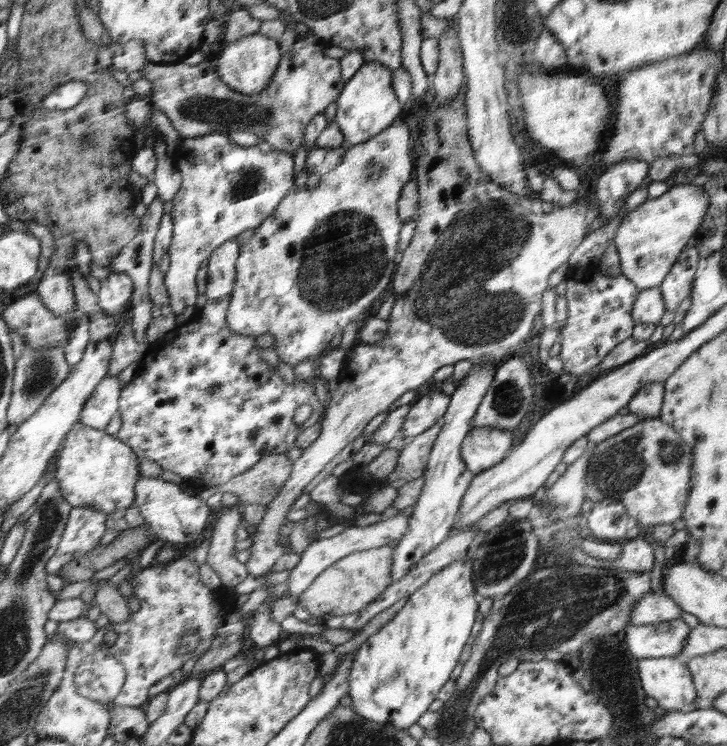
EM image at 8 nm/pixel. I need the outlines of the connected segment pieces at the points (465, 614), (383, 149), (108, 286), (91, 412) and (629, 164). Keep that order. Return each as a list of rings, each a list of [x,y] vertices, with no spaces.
[[[458,558],[430,578],[408,597],[408,601],[388,624],[354,650],[350,674],[352,681],[348,695],[358,715],[374,722],[392,723],[398,729],[408,730],[409,726],[428,712],[430,704],[436,700],[436,692],[450,680],[450,674],[456,668],[476,622],[479,604],[476,603],[476,589],[472,581],[473,558]]]
[[[394,122],[394,125],[382,133],[378,133],[376,137],[361,144],[352,146],[350,150],[344,154],[339,166],[333,168],[330,172],[321,176],[320,182],[316,188],[309,190],[307,188],[298,187],[292,194],[286,194],[282,198],[282,202],[276,206],[272,215],[264,219],[254,231],[254,236],[248,240],[248,243],[240,247],[239,257],[236,259],[236,280],[233,286],[230,300],[230,308],[228,314],[229,328],[236,331],[238,335],[257,337],[260,334],[270,334],[274,338],[274,348],[278,358],[284,364],[290,366],[298,366],[304,360],[314,361],[328,348],[332,336],[340,335],[344,328],[352,322],[360,327],[360,323],[364,322],[368,316],[372,316],[372,308],[376,304],[376,300],[380,298],[380,294],[390,286],[392,274],[397,270],[394,264],[394,258],[398,254],[398,236],[404,222],[400,217],[398,204],[400,202],[400,192],[403,192],[405,185],[408,184],[412,170],[414,170],[414,162],[410,158],[410,130],[406,126],[406,122]]]
[[[111,272],[101,280],[100,290],[97,293],[100,314],[127,315],[126,308],[133,296],[134,286],[130,275]]]
[[[106,376],[82,409],[81,423],[84,426],[105,430],[112,416],[119,410],[120,393],[121,387],[117,376]]]
[[[626,160],[621,164],[610,166],[610,168],[604,170],[595,188],[596,198],[598,198],[597,206],[600,206],[600,217],[602,217],[604,225],[620,211],[622,202],[630,196],[630,193],[634,192],[636,188],[643,186],[648,181],[647,175],[650,167],[650,164],[642,160]]]

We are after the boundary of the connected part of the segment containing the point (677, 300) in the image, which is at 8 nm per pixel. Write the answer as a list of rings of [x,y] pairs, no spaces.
[[[686,246],[672,270],[666,274],[659,290],[662,299],[665,300],[666,310],[672,312],[687,311],[692,304],[692,286],[696,276],[697,266],[699,263],[698,249],[695,246]]]

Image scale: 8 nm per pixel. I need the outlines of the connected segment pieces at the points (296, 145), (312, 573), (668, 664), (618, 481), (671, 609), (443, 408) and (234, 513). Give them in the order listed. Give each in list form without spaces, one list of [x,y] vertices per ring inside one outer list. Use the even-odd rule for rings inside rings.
[[[310,30],[304,40],[296,40],[292,49],[278,69],[278,73],[270,82],[269,87],[258,95],[239,94],[232,90],[216,72],[214,57],[208,56],[204,61],[196,65],[185,63],[150,63],[142,70],[143,79],[153,83],[151,104],[158,110],[162,110],[171,120],[174,128],[181,138],[204,137],[205,134],[217,132],[232,133],[248,131],[256,134],[259,140],[269,142],[273,149],[286,154],[294,154],[300,149],[306,125],[314,116],[324,113],[325,108],[337,99],[345,89],[346,79],[341,78],[341,65],[338,59],[328,58],[323,54],[324,45],[311,35]]]
[[[398,514],[393,518],[384,517],[377,524],[360,527],[356,524],[351,524],[341,534],[332,536],[332,538],[316,539],[314,542],[306,547],[306,550],[301,554],[301,562],[293,569],[290,577],[287,580],[288,590],[286,591],[290,597],[295,597],[302,594],[312,581],[314,581],[326,568],[329,568],[334,562],[340,560],[344,556],[352,552],[371,549],[374,547],[386,546],[388,542],[394,540],[401,540],[401,537],[408,531],[408,520],[402,514]]]
[[[678,657],[645,658],[637,664],[642,688],[647,696],[655,698],[666,711],[689,710],[697,704],[697,688],[686,662]]]
[[[659,417],[644,419],[594,446],[586,469],[585,498],[593,504],[621,501],[642,529],[670,524],[683,516],[688,506],[692,470],[689,443]]]
[[[650,592],[642,596],[627,626],[654,625],[654,622],[673,621],[680,616],[680,608],[673,598],[663,592]]]
[[[443,391],[416,399],[404,418],[398,435],[409,440],[426,432],[426,429],[434,426],[434,423],[445,416],[451,400],[452,398]]]
[[[239,505],[219,509],[218,523],[214,527],[206,564],[220,577],[224,587],[235,587],[249,574],[245,564],[237,560],[235,546],[236,529],[242,523]]]

